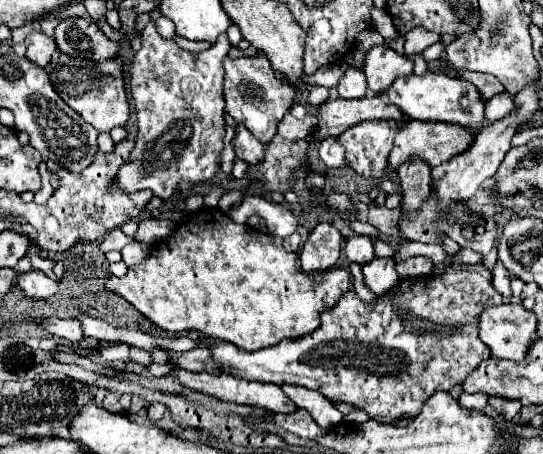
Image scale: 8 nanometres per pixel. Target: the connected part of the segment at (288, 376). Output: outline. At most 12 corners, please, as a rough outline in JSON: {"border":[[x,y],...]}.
{"border":[[449,265],[275,347],[211,347],[371,419],[417,417],[483,361],[491,271]]}

